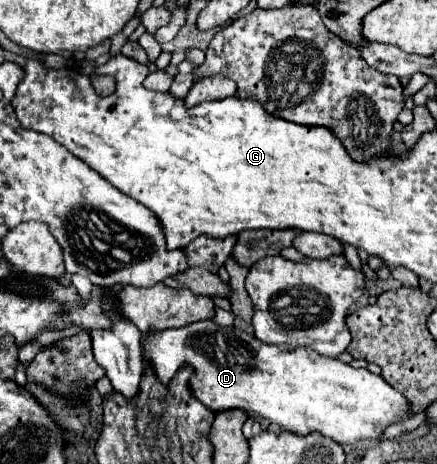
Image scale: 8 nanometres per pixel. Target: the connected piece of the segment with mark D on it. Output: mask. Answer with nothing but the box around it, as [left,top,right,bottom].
[144,320,412,444]

